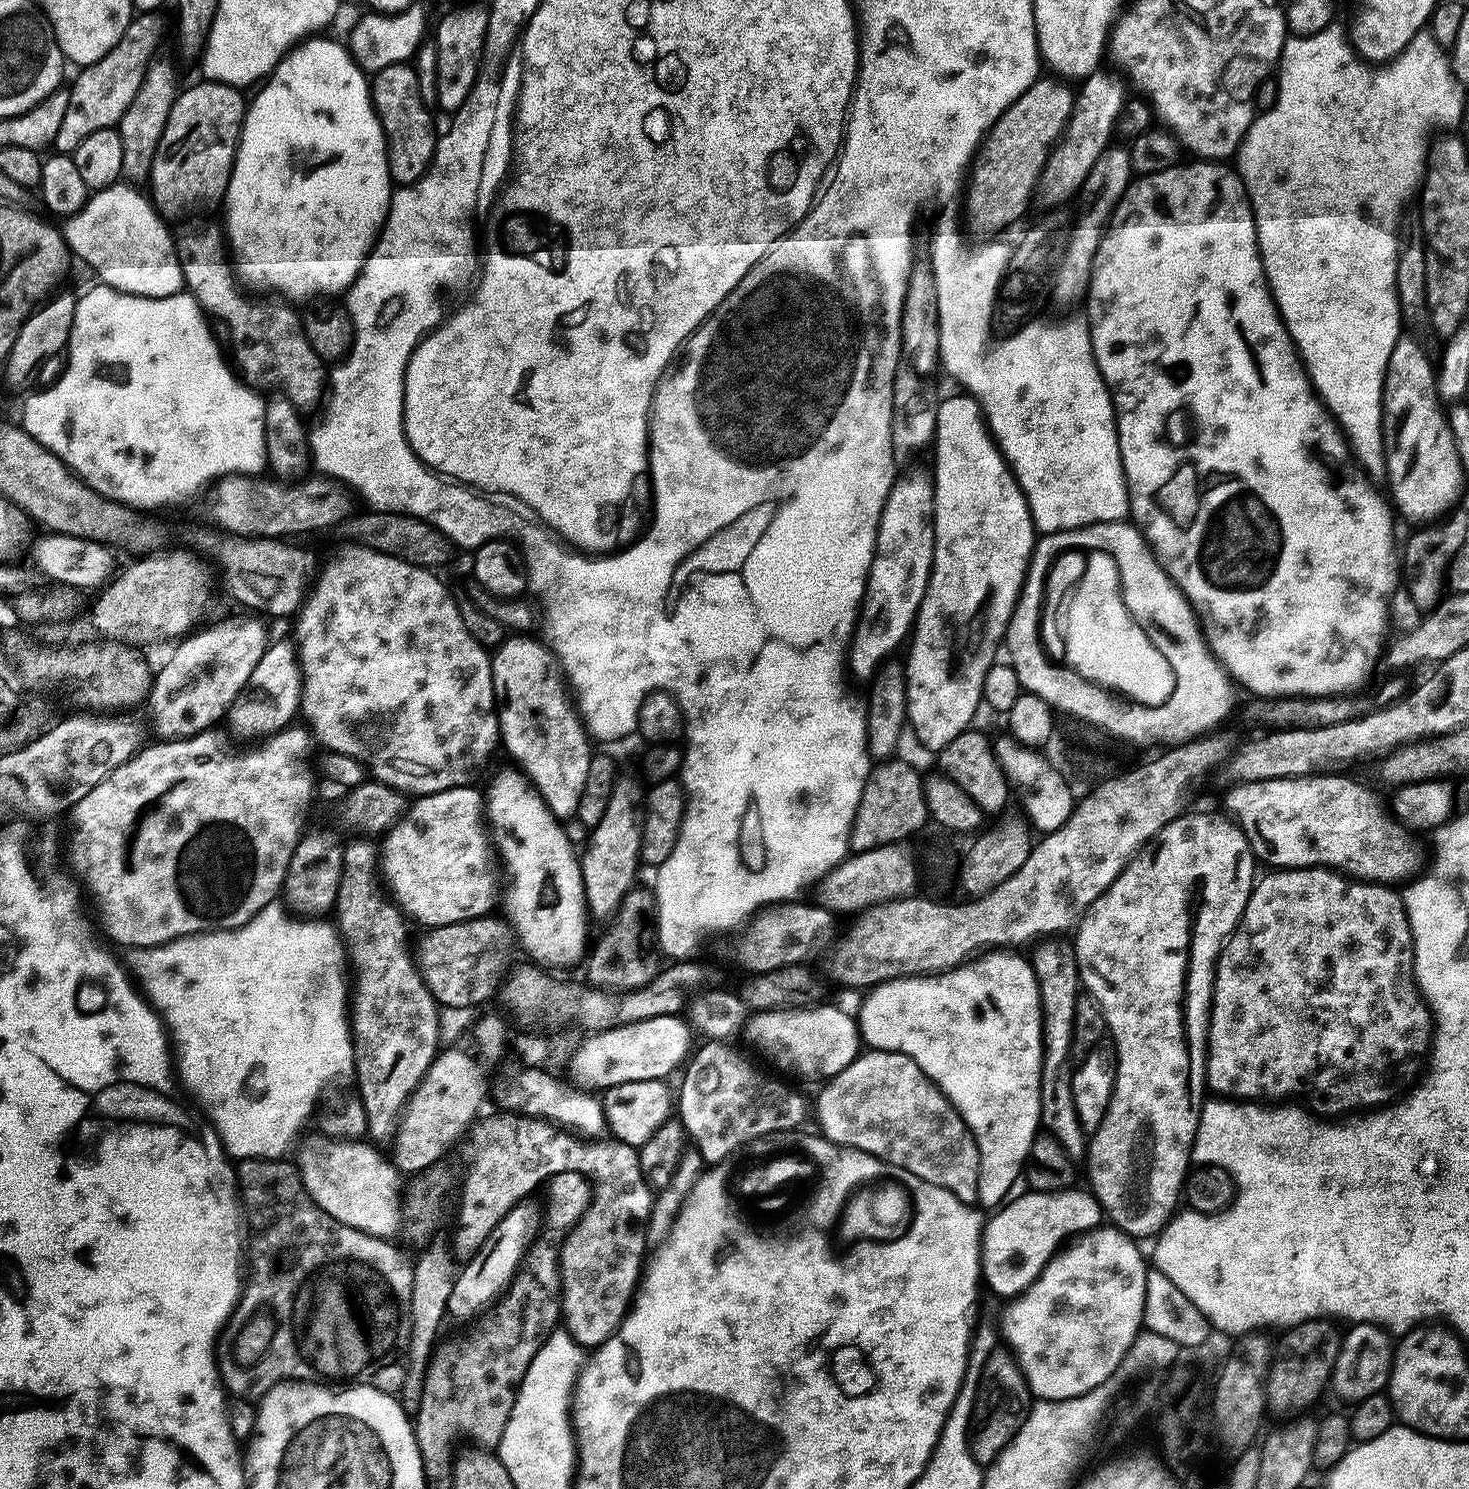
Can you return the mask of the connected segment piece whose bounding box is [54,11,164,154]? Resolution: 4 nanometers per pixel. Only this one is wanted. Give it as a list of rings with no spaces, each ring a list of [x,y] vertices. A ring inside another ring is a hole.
[[[159,11],[142,12],[133,15],[126,26],[122,38],[98,62],[83,65],[76,81],[67,89],[70,94],[70,106],[66,106],[66,118],[56,135],[55,151],[71,154],[94,130],[116,128],[122,114],[134,102],[134,94],[142,86],[149,64],[157,59],[156,47],[164,36],[164,20]]]

